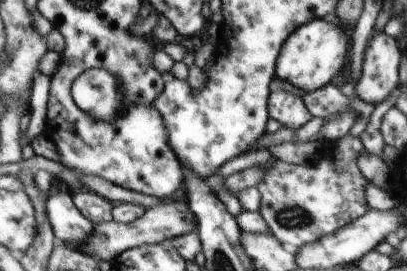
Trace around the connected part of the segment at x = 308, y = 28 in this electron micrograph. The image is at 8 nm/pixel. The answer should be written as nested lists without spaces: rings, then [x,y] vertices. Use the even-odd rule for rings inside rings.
[[[332,16],[313,19],[293,31],[280,50],[275,76],[307,93],[330,84],[335,75],[341,73],[351,54],[351,33],[338,26],[338,21]]]

